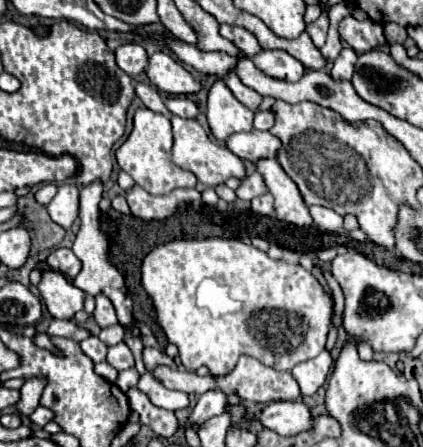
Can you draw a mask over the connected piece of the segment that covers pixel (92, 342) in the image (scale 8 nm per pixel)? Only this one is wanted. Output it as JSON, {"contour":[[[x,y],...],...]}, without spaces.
{"contour":[[[88,337],[88,339],[80,341],[80,347],[82,347],[82,351],[84,351],[94,363],[100,363],[100,361],[106,359],[108,347],[106,347],[98,337]]]}

